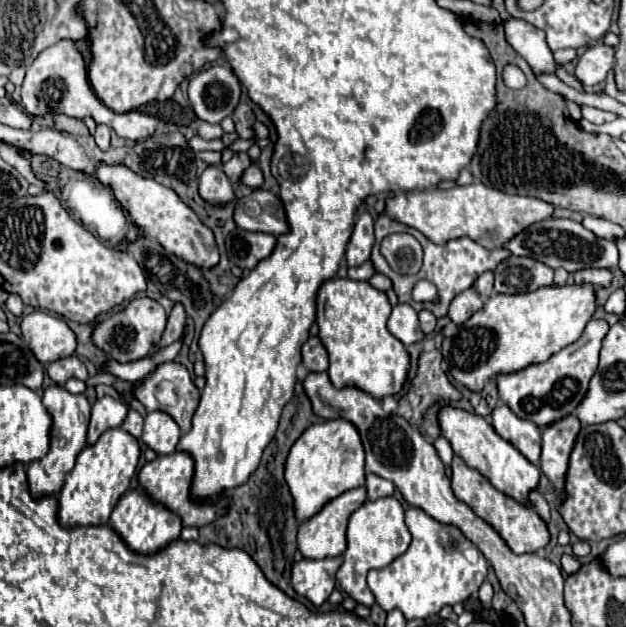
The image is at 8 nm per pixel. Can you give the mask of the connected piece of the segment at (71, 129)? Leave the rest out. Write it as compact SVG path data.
M55 114L53 120L55 120L55 128L61 130L61 132L69 132L73 136L89 134L89 130L83 124L83 120L77 120L77 118L71 118L71 116L65 116L65 114Z

